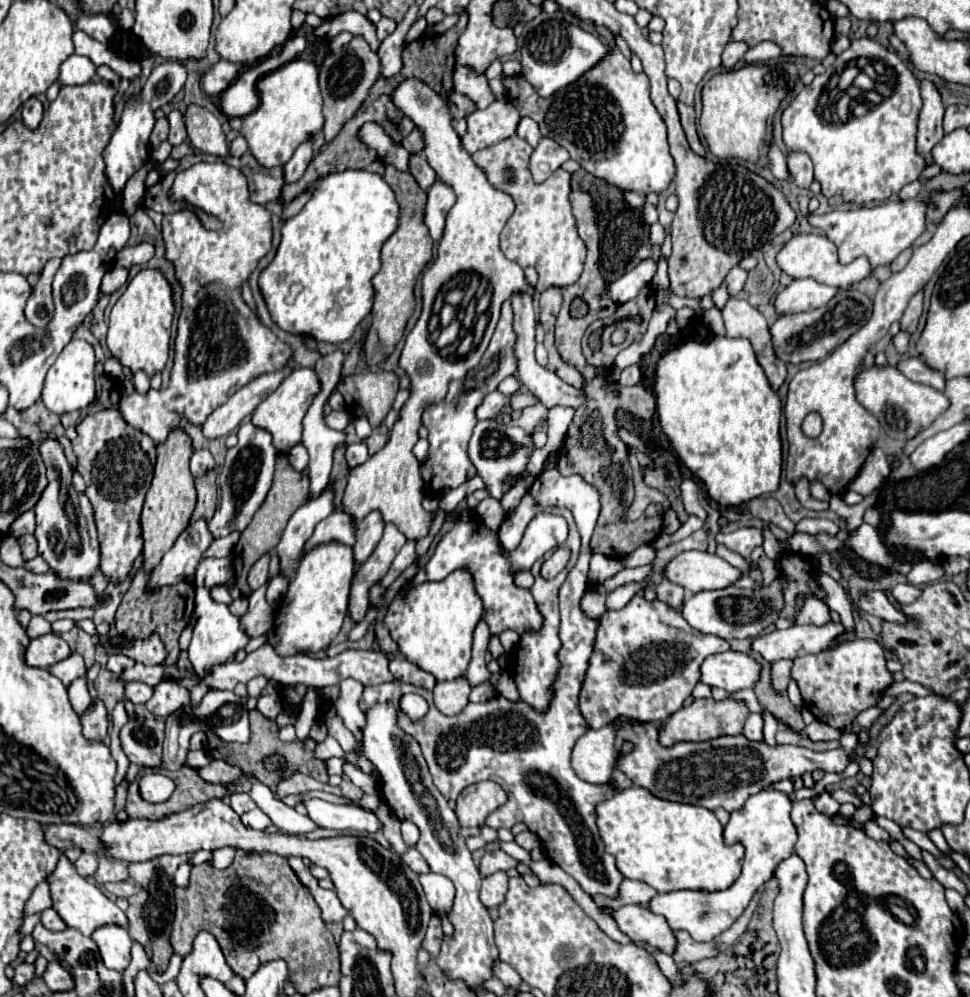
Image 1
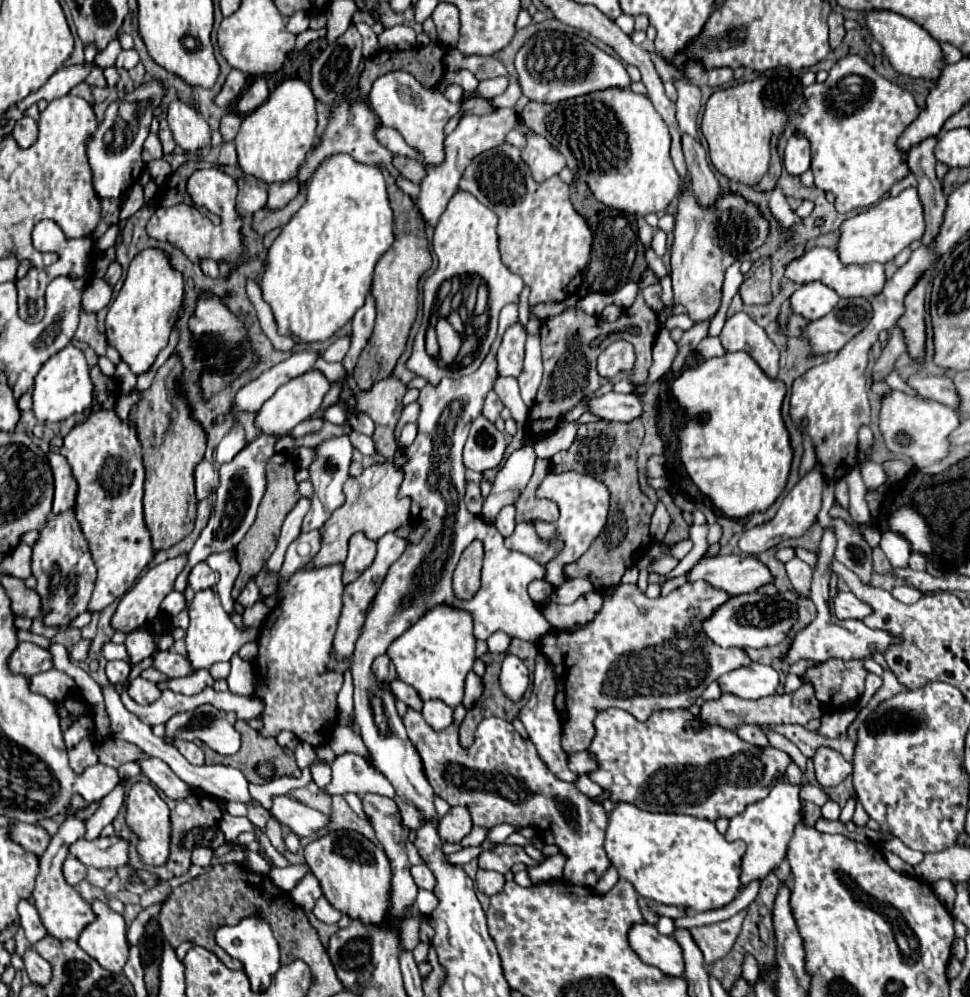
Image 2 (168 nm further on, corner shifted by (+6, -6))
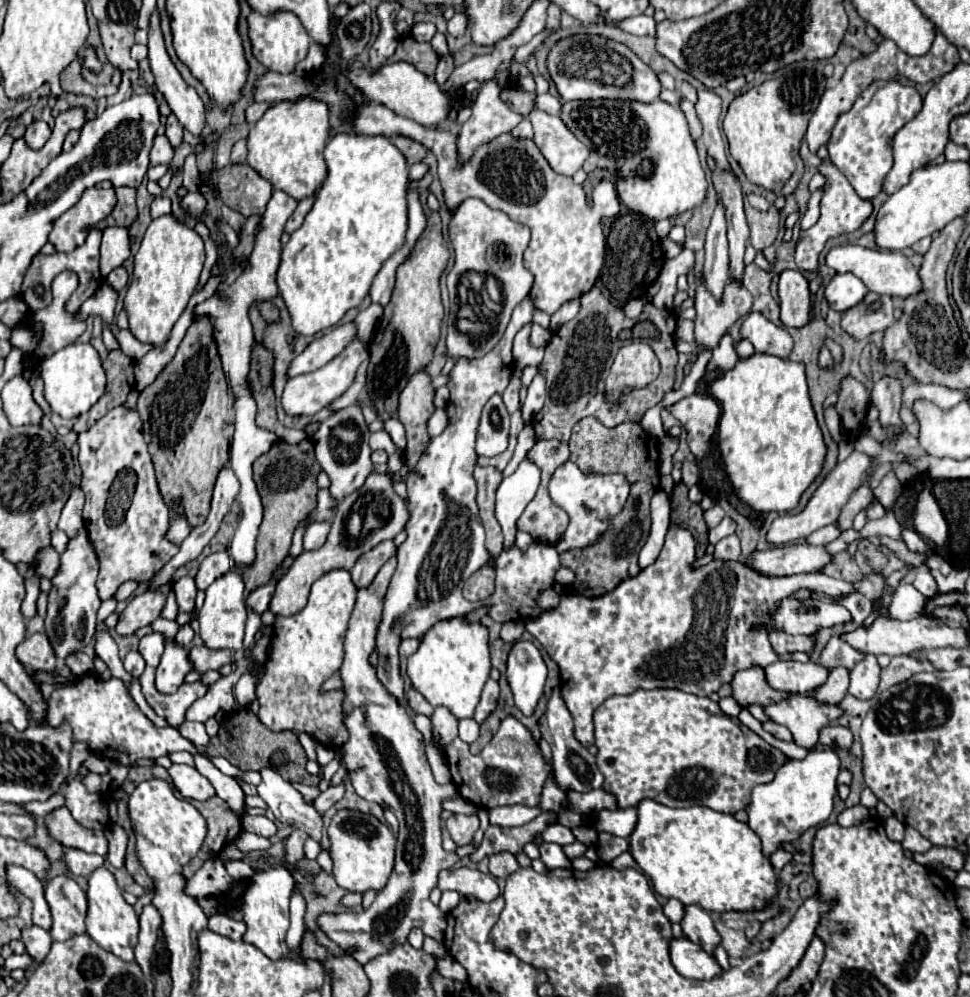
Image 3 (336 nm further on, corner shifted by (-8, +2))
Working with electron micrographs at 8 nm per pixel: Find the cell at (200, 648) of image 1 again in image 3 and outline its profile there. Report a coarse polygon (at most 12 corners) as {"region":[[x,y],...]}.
{"region":[[237,570],[217,578],[197,616],[205,646],[243,650],[245,596]]}

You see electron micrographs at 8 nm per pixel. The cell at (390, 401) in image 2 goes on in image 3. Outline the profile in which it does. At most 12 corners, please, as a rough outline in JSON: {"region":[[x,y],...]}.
{"region":[[415,372],[399,394],[397,420],[407,430],[405,460],[415,466],[429,442],[433,386]]}

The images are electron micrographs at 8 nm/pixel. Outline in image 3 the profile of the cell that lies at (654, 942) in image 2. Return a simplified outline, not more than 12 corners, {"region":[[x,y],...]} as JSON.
{"region":[[671,938],[669,954],[685,978],[709,980],[721,966],[689,938]]}

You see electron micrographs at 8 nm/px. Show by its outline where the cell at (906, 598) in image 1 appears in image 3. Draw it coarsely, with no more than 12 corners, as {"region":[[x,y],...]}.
{"region":[[925,564],[917,568],[915,586],[923,596],[931,598],[939,592],[937,582]]}

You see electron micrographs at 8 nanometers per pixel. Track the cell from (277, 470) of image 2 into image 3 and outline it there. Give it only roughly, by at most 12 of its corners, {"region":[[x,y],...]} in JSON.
{"region":[[277,440],[253,464],[263,500],[245,594],[271,580],[317,506],[313,442]]}

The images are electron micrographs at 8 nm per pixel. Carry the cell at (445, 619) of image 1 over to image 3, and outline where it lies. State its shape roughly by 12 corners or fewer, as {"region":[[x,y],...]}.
{"region":[[435,622],[407,662],[433,706],[473,716],[489,670],[489,630]]}

